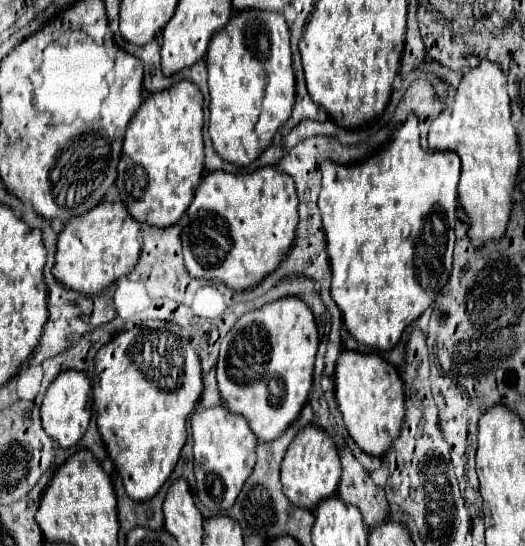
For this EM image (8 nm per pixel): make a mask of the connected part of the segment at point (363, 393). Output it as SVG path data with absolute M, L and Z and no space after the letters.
M343 348L335 372L335 396L355 444L365 454L385 454L399 436L405 418L405 394L399 370L377 354L357 354Z

